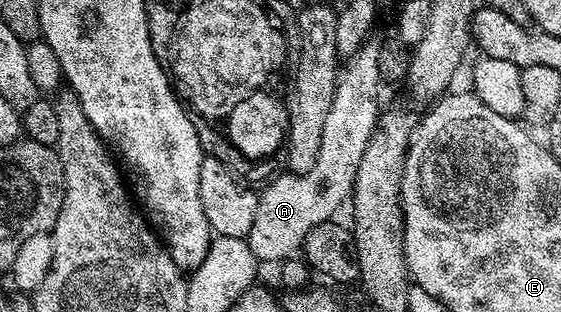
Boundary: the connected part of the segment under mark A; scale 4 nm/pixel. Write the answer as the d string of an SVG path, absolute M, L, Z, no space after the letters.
M375 38L368 39L363 49L350 57L340 71L333 106L329 106L329 118L325 118L325 130L321 130L321 150L317 150L317 162L313 162L313 168L298 174L276 175L266 185L268 188L259 192L257 218L253 218L253 230L249 230L245 239L249 250L253 250L261 262L284 262L294 257L302 249L309 232L319 223L330 221L346 200L348 203L355 187L357 166L381 115L380 49L380 42Z

